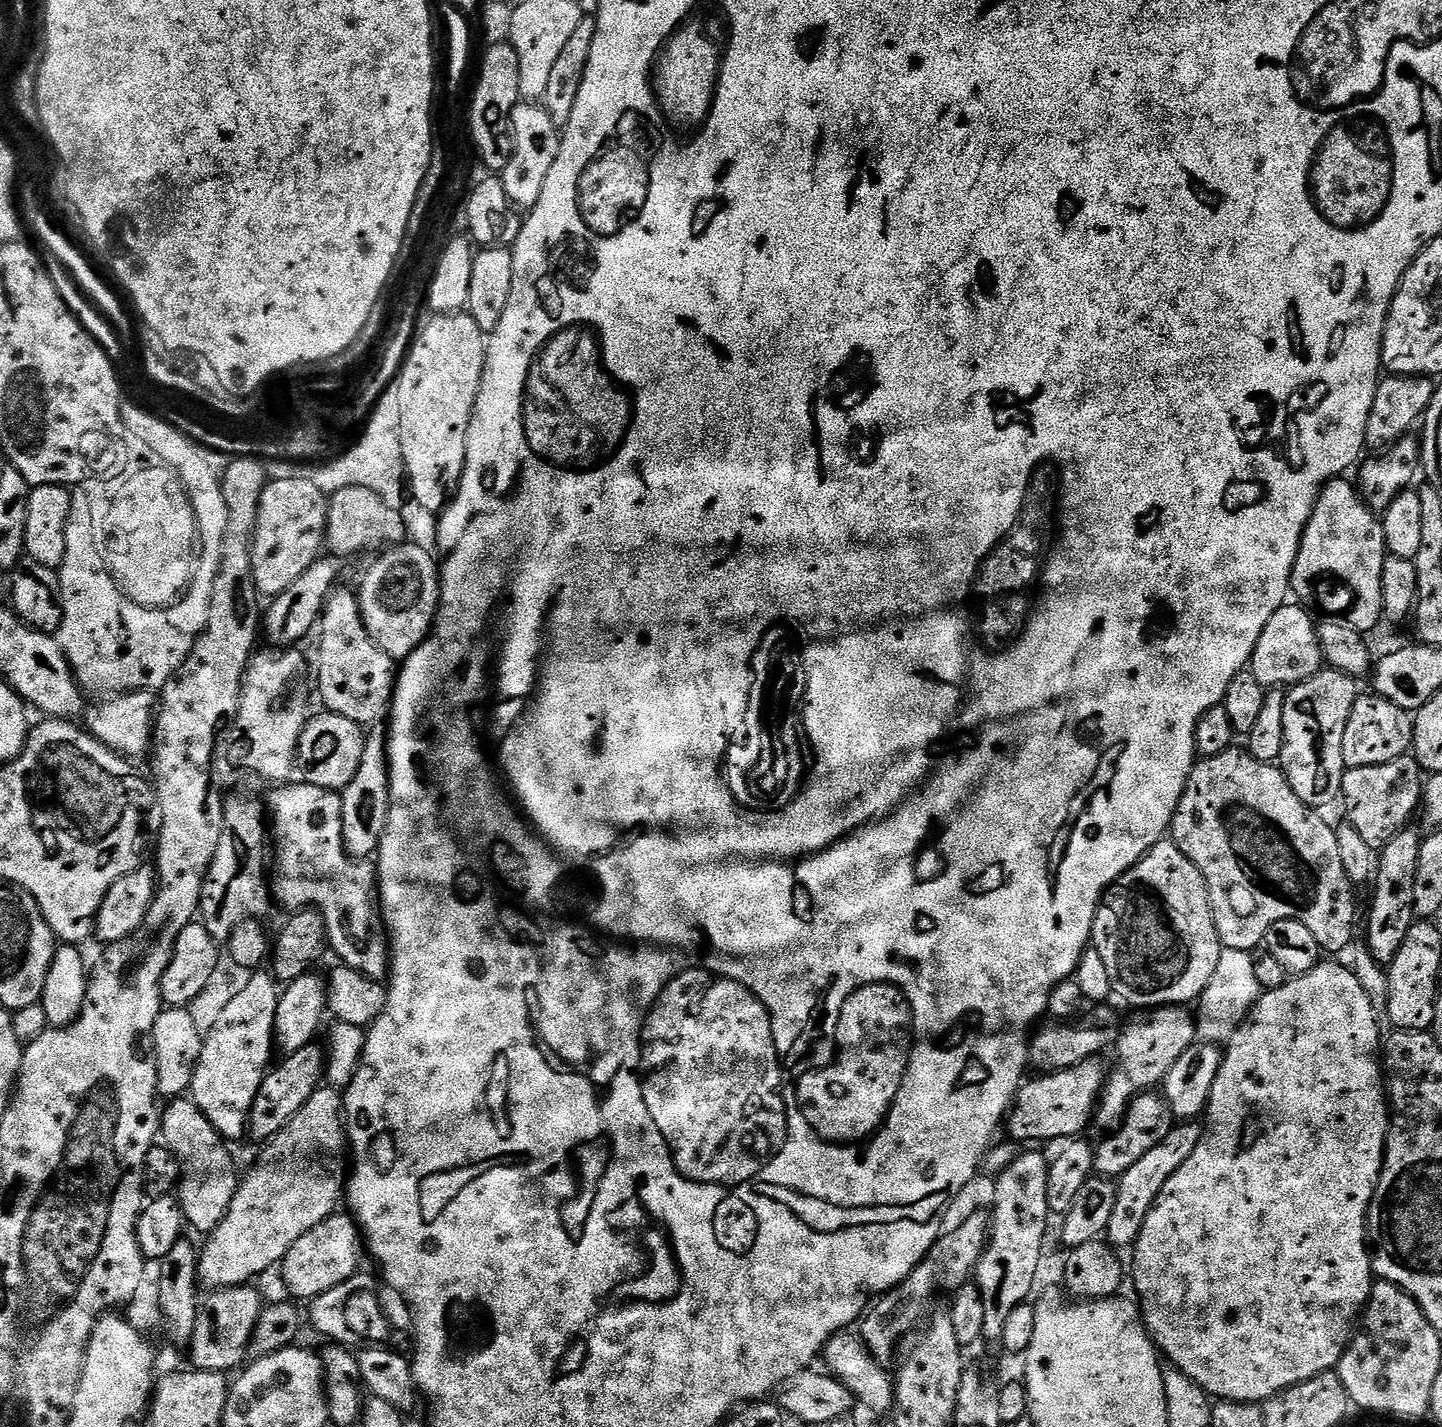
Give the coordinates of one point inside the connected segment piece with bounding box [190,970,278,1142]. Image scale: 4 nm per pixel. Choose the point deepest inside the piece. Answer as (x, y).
(233, 1062)

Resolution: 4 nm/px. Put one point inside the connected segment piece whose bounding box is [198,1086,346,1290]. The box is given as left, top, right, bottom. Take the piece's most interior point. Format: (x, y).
(300, 1175)

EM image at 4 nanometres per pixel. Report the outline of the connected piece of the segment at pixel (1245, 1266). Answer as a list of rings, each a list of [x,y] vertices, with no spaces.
[[[1321,962],[1314,966],[1314,970],[1304,972],[1300,976],[1292,976],[1278,990],[1264,992],[1248,1017],[1240,1024],[1232,1039],[1228,1041],[1222,1052],[1218,1078],[1214,1078],[1214,1090],[1208,1099],[1206,1109],[1206,1121],[1203,1125],[1204,1136],[1198,1142],[1194,1154],[1182,1162],[1182,1166],[1162,1186],[1162,1194],[1154,1202],[1150,1214],[1146,1214],[1146,1222],[1142,1222],[1142,1230],[1138,1234],[1134,1247],[1131,1249],[1132,1264],[1130,1260],[1130,1284],[1136,1287],[1134,1293],[1138,1301],[1141,1317],[1145,1328],[1148,1329],[1149,1336],[1152,1337],[1153,1344],[1156,1345],[1159,1355],[1171,1367],[1176,1368],[1186,1378],[1190,1378],[1209,1396],[1217,1401],[1233,1400],[1243,1404],[1260,1404],[1270,1399],[1272,1396],[1285,1392],[1288,1388],[1293,1388],[1295,1384],[1306,1382],[1310,1378],[1320,1376],[1323,1372],[1331,1372],[1340,1363],[1344,1357],[1344,1351],[1348,1349],[1350,1337],[1353,1335],[1354,1327],[1352,1323],[1357,1323],[1358,1317],[1365,1311],[1369,1296],[1372,1295],[1372,1285],[1374,1283],[1374,1273],[1372,1271],[1372,1253],[1370,1251],[1370,1241],[1368,1239],[1368,1211],[1372,1208],[1372,1199],[1376,1193],[1376,1187],[1380,1181],[1380,1175],[1384,1169],[1384,1151],[1388,1145],[1388,1130],[1390,1127],[1390,1101],[1386,1091],[1386,1081],[1384,1079],[1384,1070],[1382,1067],[1382,1035],[1380,1036],[1380,1020],[1376,1017],[1376,1008],[1372,1005],[1372,1000],[1368,997],[1368,992],[1364,989],[1364,984],[1347,968],[1344,964],[1327,964]]]

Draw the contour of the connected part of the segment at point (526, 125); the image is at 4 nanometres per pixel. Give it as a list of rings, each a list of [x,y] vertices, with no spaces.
[[[540,102],[516,104],[510,119],[512,121],[512,153],[510,162],[506,162],[506,166],[498,175],[510,203],[517,209],[531,210],[538,202],[544,179],[550,172],[550,166],[554,166],[554,158],[558,158],[562,132],[556,127],[554,118],[550,118],[550,114]]]

